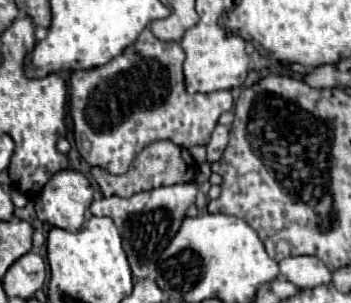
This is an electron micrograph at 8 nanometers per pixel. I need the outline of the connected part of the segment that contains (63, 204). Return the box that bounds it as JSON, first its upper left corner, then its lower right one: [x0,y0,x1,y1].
[37,170,93,232]

